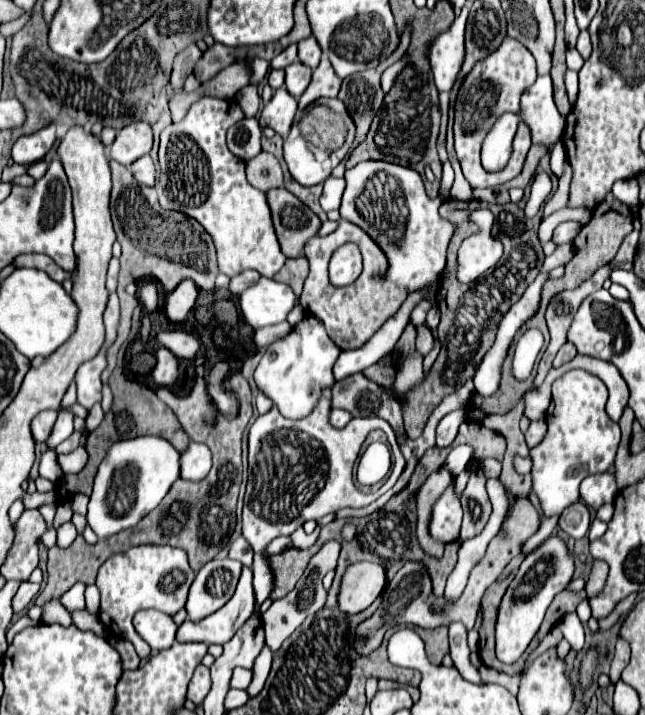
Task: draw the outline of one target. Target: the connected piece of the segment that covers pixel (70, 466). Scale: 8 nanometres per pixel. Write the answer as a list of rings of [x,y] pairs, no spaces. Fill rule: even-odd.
[[[79,446],[77,450],[73,450],[69,454],[57,454],[57,462],[59,462],[59,466],[61,466],[61,470],[65,474],[77,474],[81,472],[87,461],[88,454],[83,446]]]

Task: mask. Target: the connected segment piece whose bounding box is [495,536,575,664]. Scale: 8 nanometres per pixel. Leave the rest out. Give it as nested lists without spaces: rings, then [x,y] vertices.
[[[547,538],[535,552],[531,552],[523,564],[519,566],[513,582],[509,584],[499,610],[497,610],[497,626],[495,626],[495,644],[497,644],[497,658],[505,664],[513,664],[525,650],[523,644],[529,646],[533,636],[537,634],[543,616],[553,602],[553,598],[565,590],[569,580],[573,578],[575,564],[567,550],[567,544],[561,538]]]

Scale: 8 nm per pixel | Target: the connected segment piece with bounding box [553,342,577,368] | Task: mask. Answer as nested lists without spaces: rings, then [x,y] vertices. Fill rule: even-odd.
[[[563,344],[561,346],[561,350],[557,352],[557,356],[555,356],[555,360],[553,360],[553,366],[557,368],[557,366],[561,366],[561,364],[565,364],[565,362],[569,362],[573,356],[577,354],[577,350],[573,348],[573,344]]]

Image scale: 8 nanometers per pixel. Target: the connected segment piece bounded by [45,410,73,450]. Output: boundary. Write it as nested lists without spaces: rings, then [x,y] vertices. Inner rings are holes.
[[[61,410],[59,418],[57,418],[57,422],[55,422],[55,426],[53,426],[51,434],[49,434],[49,438],[45,440],[47,448],[55,450],[55,446],[61,444],[63,440],[67,440],[71,436],[71,432],[73,432],[73,414]]]

